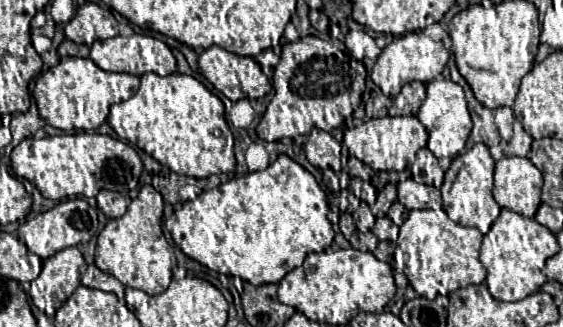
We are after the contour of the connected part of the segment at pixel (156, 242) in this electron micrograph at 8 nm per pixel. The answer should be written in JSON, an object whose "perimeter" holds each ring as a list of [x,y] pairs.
{"perimeter":[[[144,186],[138,196],[130,202],[128,212],[122,218],[114,218],[110,220],[104,230],[98,236],[98,246],[96,246],[96,266],[114,276],[116,280],[120,280],[124,286],[130,288],[138,288],[146,294],[162,294],[170,282],[172,282],[172,258],[173,249],[166,242],[164,234],[162,234],[162,196],[160,192],[156,192],[152,186]]]}

